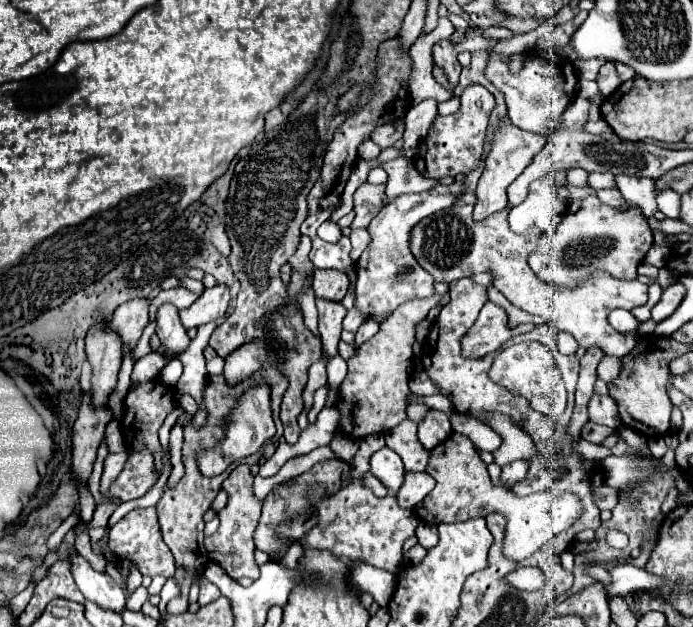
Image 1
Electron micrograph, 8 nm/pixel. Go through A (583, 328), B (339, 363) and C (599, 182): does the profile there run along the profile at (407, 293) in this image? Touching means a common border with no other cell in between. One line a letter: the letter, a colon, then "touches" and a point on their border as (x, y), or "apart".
A: touches (409, 238)
B: apart
C: apart

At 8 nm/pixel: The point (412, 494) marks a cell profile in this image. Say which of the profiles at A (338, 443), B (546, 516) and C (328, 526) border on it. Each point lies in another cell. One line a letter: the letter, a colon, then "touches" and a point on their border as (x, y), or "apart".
A: apart
B: touches (430, 491)
C: touches (399, 506)

